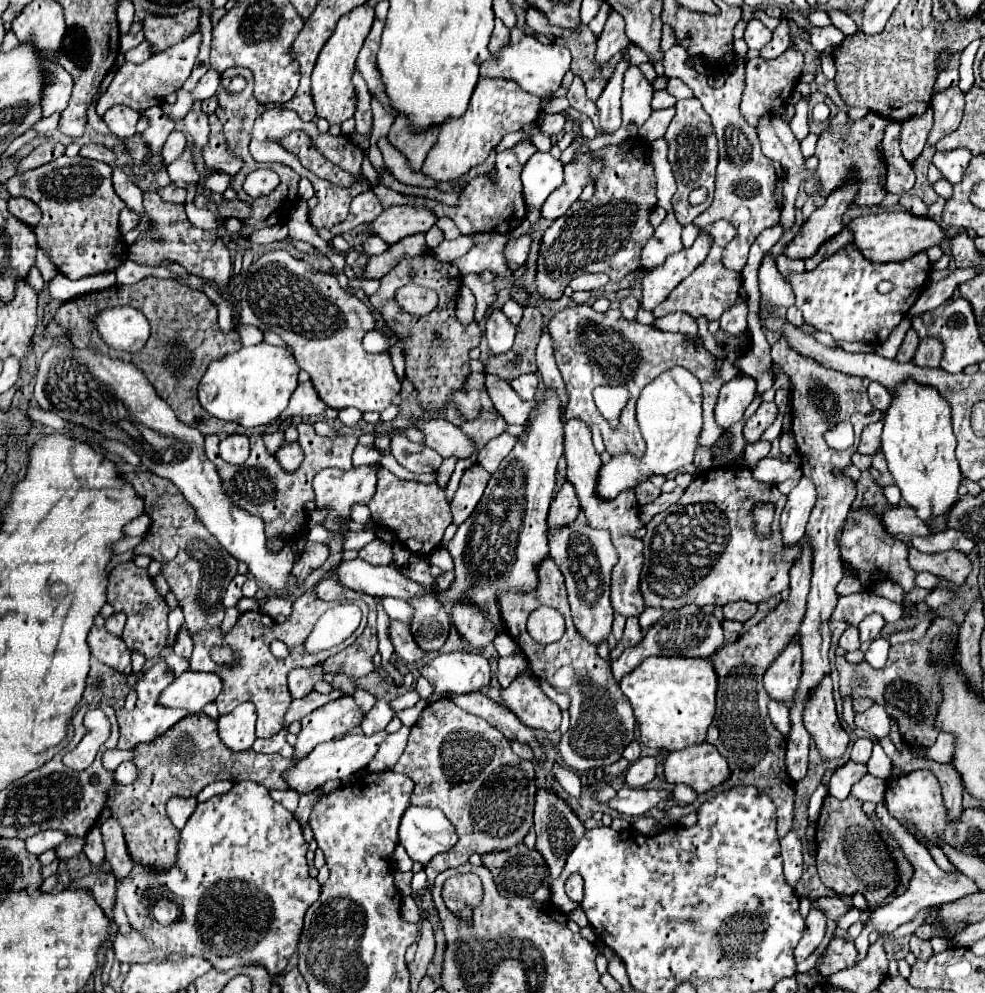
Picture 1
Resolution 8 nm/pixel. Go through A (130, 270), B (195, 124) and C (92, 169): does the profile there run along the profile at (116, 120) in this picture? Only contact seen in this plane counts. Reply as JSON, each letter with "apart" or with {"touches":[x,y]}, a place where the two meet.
{"A":"apart","B":"apart","C":"apart"}

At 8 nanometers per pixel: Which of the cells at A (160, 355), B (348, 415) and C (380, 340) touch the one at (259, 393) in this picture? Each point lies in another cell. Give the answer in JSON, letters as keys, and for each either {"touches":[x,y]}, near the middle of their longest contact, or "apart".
{"A":{"touches":[197,391]},"B":"apart","C":"apart"}

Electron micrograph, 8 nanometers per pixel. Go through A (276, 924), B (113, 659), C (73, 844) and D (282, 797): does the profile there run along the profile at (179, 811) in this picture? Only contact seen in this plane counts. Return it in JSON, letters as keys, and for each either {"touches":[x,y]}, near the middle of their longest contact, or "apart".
{"A":{"touches":[189,817]},"B":"apart","C":"apart","D":"apart"}

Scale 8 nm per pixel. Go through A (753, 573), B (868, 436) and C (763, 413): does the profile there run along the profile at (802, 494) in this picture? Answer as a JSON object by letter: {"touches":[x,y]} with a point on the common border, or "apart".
{"A":{"touches":[780,525]},"B":"apart","C":"apart"}

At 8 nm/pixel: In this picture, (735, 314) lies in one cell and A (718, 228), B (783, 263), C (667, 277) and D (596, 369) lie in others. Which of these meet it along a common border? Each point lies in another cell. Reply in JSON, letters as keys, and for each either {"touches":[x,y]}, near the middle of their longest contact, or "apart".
{"A":{"touches":[728,308]},"B":"apart","C":"apart","D":{"touches":[732,334]}}

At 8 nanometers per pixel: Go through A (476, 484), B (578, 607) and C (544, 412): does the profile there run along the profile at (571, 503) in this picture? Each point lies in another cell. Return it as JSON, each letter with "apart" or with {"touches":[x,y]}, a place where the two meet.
{"A":"apart","B":{"touches":[562,526]},"C":{"touches":[548,508]}}

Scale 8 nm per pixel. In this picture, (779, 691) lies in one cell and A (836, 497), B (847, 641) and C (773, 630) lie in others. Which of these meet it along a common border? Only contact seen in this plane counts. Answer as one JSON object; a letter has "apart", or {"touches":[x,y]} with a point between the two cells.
{"A":{"touches":[801,670]},"B":"apart","C":{"touches":[770,665]}}

